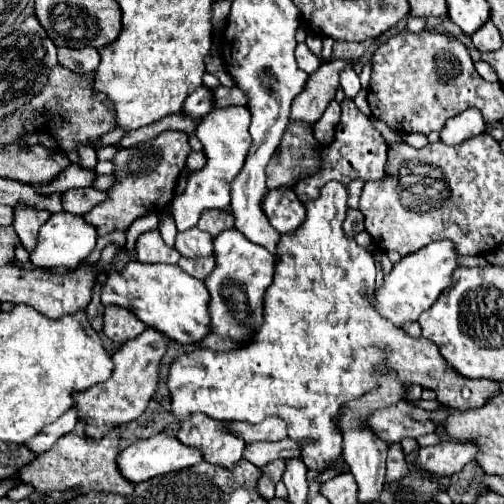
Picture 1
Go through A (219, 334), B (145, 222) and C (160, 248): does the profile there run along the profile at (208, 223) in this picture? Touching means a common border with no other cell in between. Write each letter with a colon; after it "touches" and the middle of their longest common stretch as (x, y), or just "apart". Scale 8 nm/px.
A: touches (222, 230)
B: apart
C: apart

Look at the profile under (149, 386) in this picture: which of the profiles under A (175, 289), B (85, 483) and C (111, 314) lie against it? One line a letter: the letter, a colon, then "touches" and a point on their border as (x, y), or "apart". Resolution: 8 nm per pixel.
A: touches (159, 331)
B: touches (92, 438)
C: touches (133, 337)

